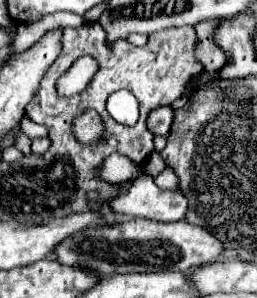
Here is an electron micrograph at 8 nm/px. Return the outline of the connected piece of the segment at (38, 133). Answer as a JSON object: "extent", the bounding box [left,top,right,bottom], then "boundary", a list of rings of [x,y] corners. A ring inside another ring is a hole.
{"extent":[23,117,47,139],"boundary":[[[23,117],[23,133],[29,137],[29,139],[37,139],[37,137],[45,137],[47,135],[47,127],[39,125],[39,123],[33,123],[31,119]]]}

